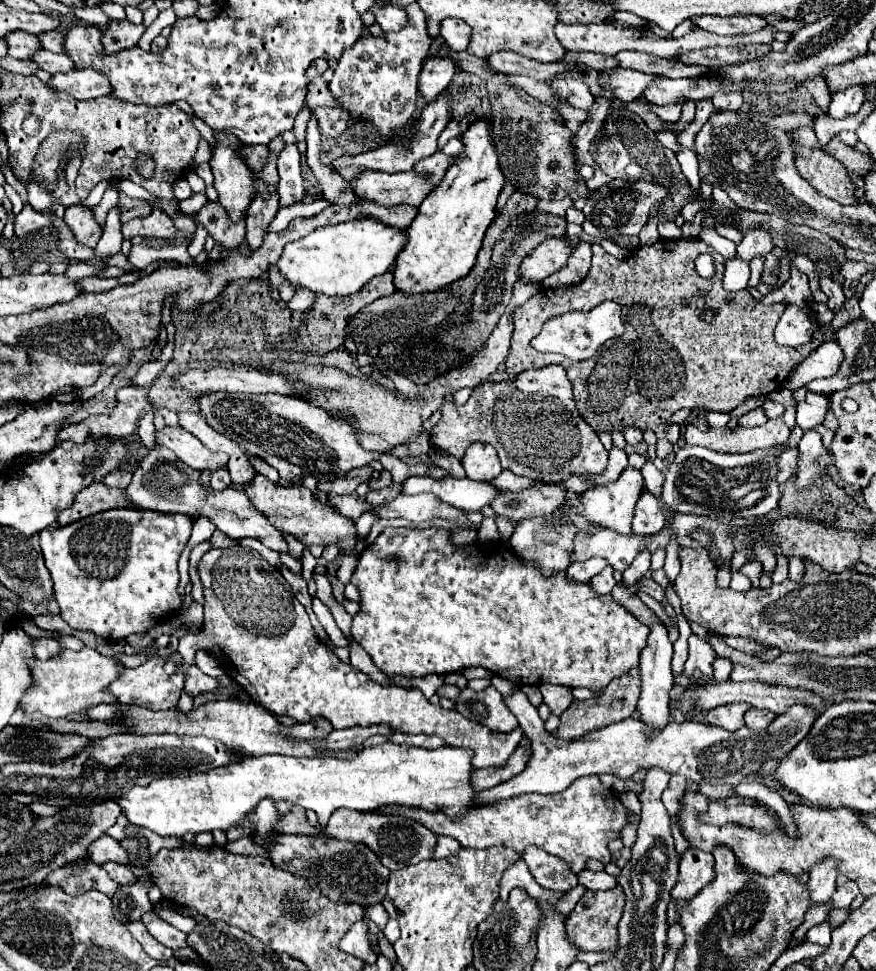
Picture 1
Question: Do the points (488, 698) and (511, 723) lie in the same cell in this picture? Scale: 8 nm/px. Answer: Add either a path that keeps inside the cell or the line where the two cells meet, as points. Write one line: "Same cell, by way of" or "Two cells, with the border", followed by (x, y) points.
Same cell, by way of (496, 714)

